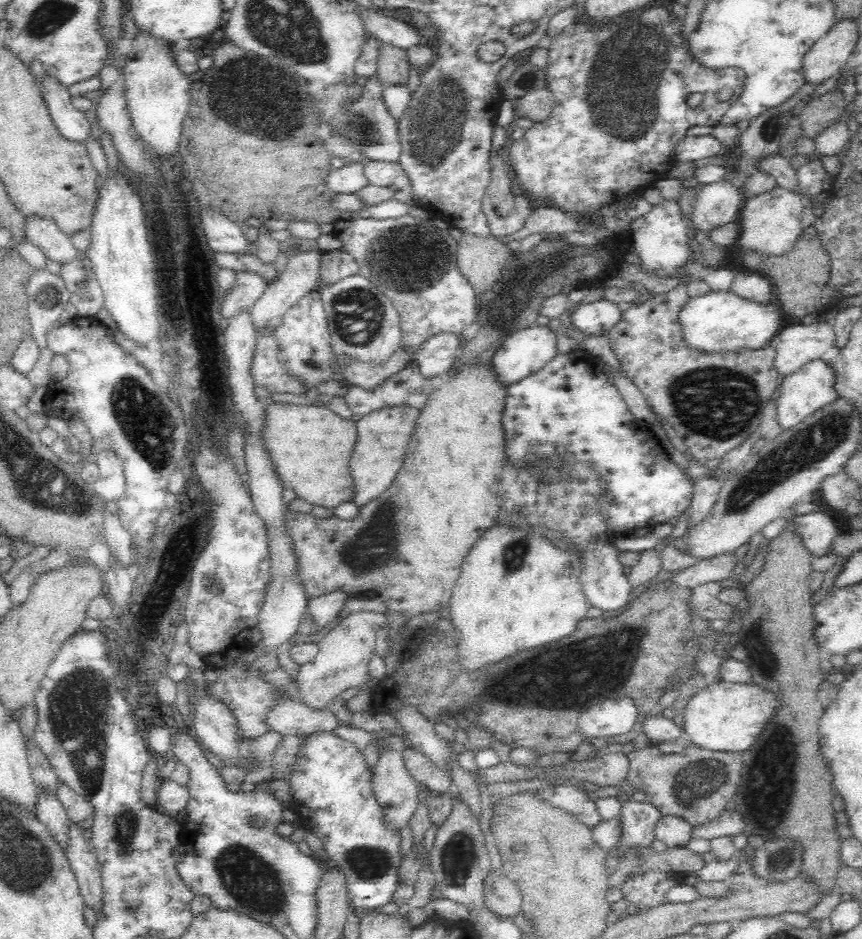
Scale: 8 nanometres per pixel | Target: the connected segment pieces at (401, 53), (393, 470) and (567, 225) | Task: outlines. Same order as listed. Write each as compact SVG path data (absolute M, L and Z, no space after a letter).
M380 41L377 56L377 73L382 83L408 81L409 62L407 50L394 44Z
M399 404L369 412L355 422L359 440L350 458L351 474L357 491L352 500L354 505L361 508L369 504L372 499L381 496L392 486L405 462L405 455L418 415L418 408Z
M540 206L525 220L524 228L518 230L516 238L524 238L535 232L548 232L552 236L576 230L581 220L576 215L557 206Z

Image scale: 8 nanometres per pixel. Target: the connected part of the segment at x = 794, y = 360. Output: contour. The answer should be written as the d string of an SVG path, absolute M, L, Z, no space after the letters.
M805 320L796 326L785 327L767 346L775 352L773 367L782 380L809 360L821 357L833 348L833 340L830 322Z

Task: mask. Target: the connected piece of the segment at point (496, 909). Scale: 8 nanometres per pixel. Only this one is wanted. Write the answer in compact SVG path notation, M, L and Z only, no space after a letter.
M491 871L484 880L485 906L494 914L512 919L522 913L520 889L500 872Z

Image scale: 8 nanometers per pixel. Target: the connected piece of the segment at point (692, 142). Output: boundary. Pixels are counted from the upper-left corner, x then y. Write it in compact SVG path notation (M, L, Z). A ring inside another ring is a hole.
M712 134L706 136L684 136L676 148L675 160L692 162L708 156L728 153L722 140Z

